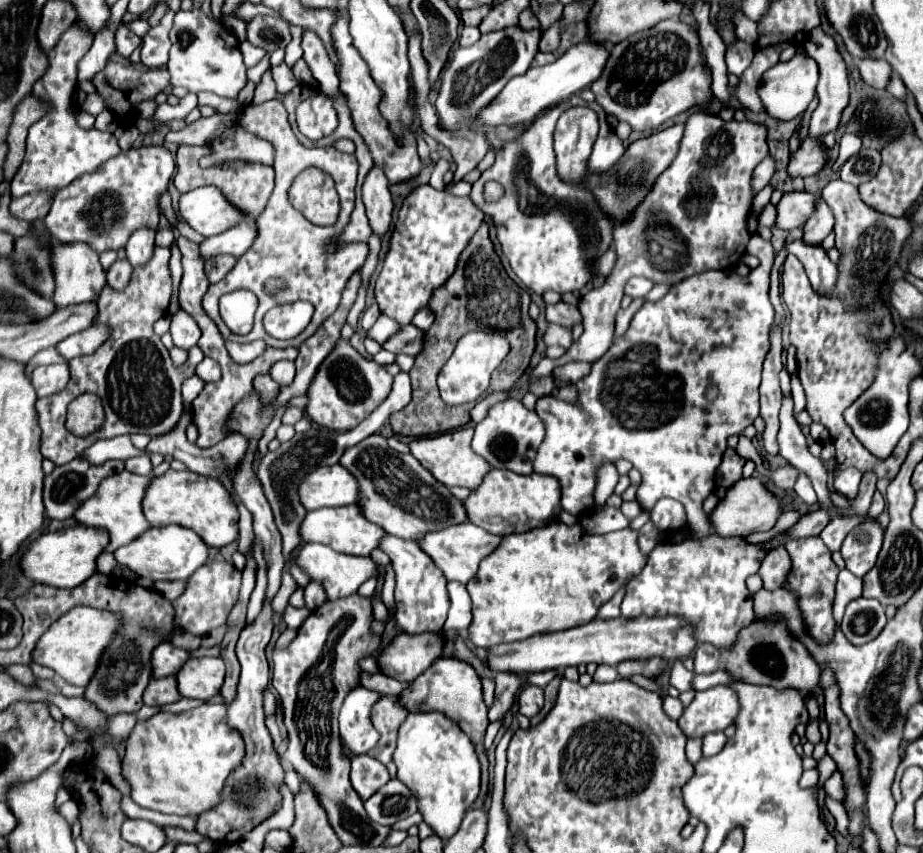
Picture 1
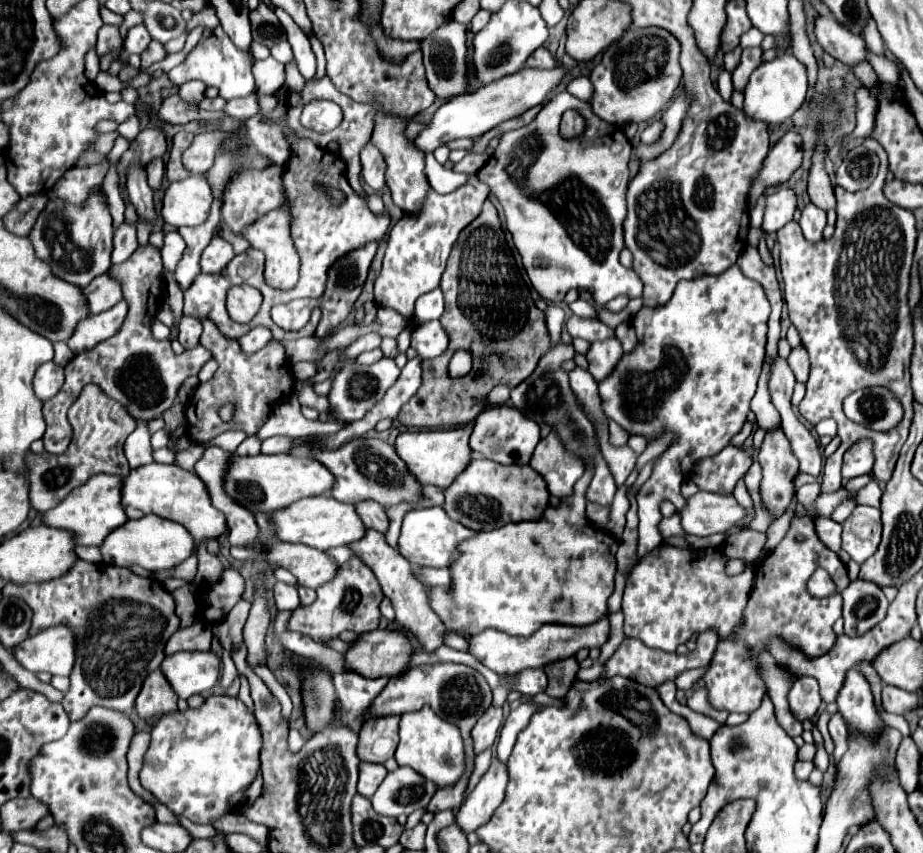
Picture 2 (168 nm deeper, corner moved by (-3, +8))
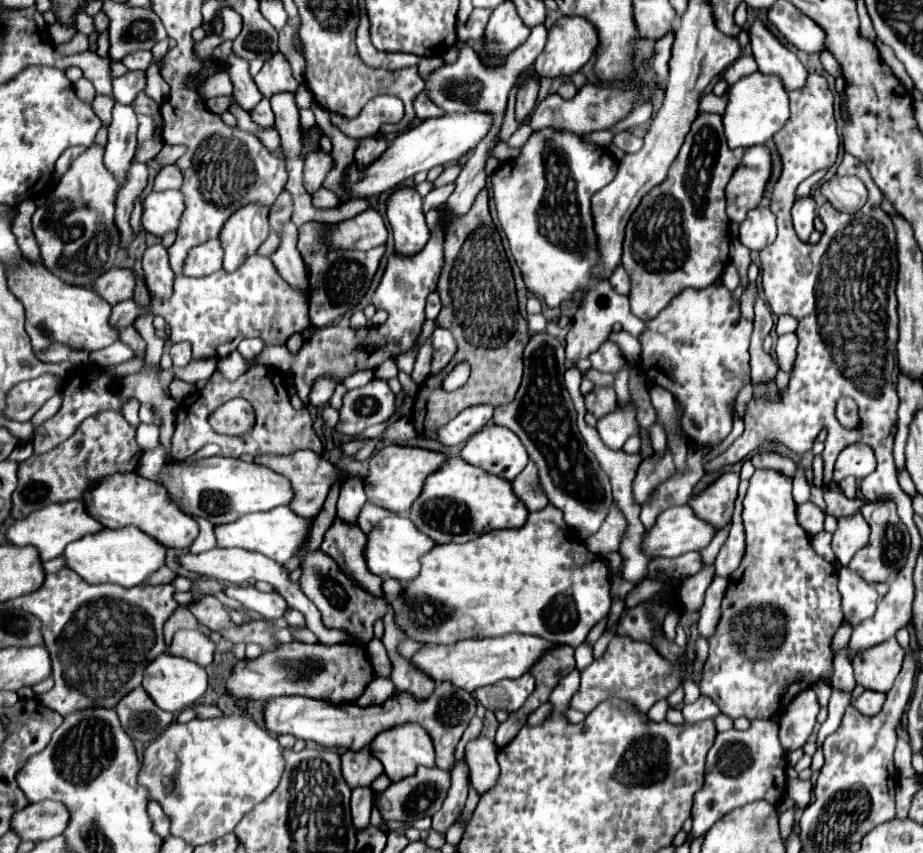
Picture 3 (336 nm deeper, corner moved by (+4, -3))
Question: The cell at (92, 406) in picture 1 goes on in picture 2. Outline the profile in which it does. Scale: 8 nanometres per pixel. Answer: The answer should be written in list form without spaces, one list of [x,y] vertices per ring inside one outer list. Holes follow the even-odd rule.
[[[87,385],[87,389],[83,389],[83,393],[77,397],[75,405],[71,405],[69,421],[73,427],[73,439],[65,453],[25,453],[25,465],[29,473],[29,499],[31,507],[37,511],[51,509],[51,505],[63,501],[71,489],[83,485],[83,481],[97,473],[111,473],[119,477],[129,473],[129,463],[123,455],[123,443],[137,427],[137,421],[127,413],[127,409],[123,409],[121,403],[107,397],[105,393],[99,393],[99,389],[93,385]]]

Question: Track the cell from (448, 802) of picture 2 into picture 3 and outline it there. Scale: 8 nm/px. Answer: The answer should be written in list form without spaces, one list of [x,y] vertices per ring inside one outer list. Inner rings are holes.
[[[444,682],[438,684],[426,700],[412,700],[408,694],[396,694],[384,704],[360,708],[356,704],[328,704],[326,700],[310,700],[308,696],[284,696],[268,700],[264,714],[266,728],[272,734],[292,734],[302,740],[312,740],[320,746],[340,746],[348,750],[360,750],[362,746],[368,746],[386,728],[416,722],[432,736],[436,744],[436,766],[440,770],[452,770],[456,762],[456,746],[476,714],[476,698],[472,692],[464,692],[464,688],[456,688],[454,684]]]

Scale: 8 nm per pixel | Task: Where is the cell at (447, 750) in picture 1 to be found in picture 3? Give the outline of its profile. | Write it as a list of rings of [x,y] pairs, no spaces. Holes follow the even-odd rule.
[[[400,724],[388,728],[372,740],[372,748],[392,782],[416,774],[418,766],[436,766],[432,738],[420,724]]]

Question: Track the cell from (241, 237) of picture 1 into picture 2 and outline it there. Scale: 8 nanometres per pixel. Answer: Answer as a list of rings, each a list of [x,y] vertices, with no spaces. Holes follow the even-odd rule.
[[[281,207],[281,209],[275,209],[271,213],[267,213],[263,219],[255,221],[253,225],[249,225],[243,231],[243,237],[251,243],[251,247],[261,249],[265,253],[265,257],[267,257],[267,263],[265,263],[267,283],[282,290],[292,289],[299,279],[300,258],[297,251],[295,251],[293,239],[291,239],[291,219],[293,217],[291,217],[289,209]]]

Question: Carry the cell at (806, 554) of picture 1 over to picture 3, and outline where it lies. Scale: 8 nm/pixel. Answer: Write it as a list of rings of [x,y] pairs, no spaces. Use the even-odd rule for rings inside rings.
[[[756,468],[744,498],[742,518],[746,528],[746,554],[740,568],[730,576],[730,584],[722,602],[722,618],[718,630],[708,640],[710,656],[704,664],[700,692],[712,698],[712,702],[728,718],[736,720],[740,716],[746,716],[748,720],[754,720],[780,714],[788,706],[788,700],[792,700],[792,696],[830,676],[830,640],[832,634],[840,628],[842,610],[840,594],[836,588],[836,568],[822,556],[816,556],[810,546],[810,536],[796,522],[792,480],[788,476],[776,470]],[[748,642],[762,642],[764,658],[748,658]]]

